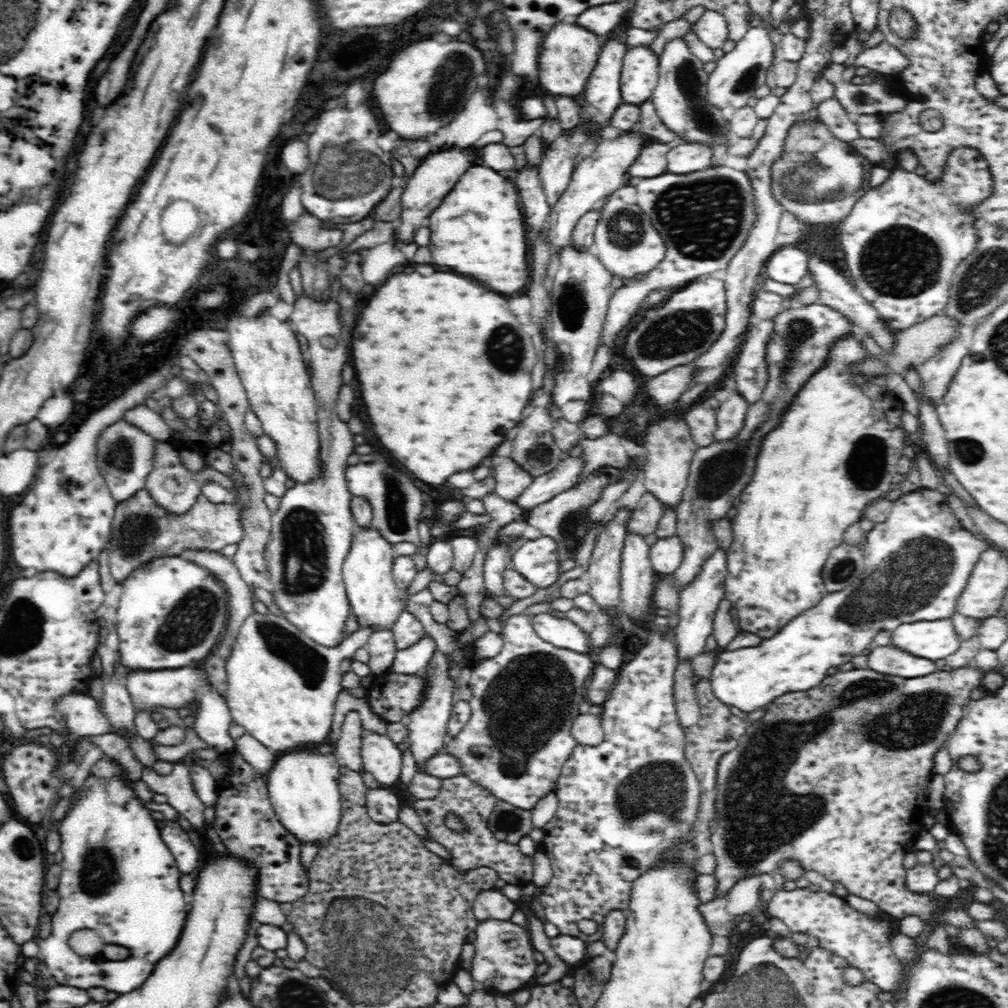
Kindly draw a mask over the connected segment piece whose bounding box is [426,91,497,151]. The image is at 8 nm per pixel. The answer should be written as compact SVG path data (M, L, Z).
M474 92L465 106L454 118L454 122L426 138L434 150L472 146L483 134L497 129L497 113L493 106L486 102L484 94Z

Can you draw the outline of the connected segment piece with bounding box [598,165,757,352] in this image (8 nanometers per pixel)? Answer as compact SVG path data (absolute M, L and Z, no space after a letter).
M726 166L707 167L699 171L680 174L666 172L654 178L644 178L636 186L637 204L650 217L654 228L661 234L667 251L665 258L658 266L643 274L640 278L630 279L619 289L615 289L609 300L608 310L600 330L598 347L602 346L606 352L611 352L616 334L626 326L628 320L640 310L644 298L650 294L650 290L666 290L675 292L678 288L690 285L700 276L706 276L726 268L730 258L742 248L750 228L754 226L756 218L756 207L754 207L754 192L750 185L750 178L744 172L728 170Z

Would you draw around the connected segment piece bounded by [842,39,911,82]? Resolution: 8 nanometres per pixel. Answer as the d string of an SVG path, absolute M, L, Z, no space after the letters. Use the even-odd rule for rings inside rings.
M884 39L873 47L864 48L855 61L844 68L842 76L845 82L855 81L858 66L866 66L885 76L901 74L910 64L909 58L903 52Z

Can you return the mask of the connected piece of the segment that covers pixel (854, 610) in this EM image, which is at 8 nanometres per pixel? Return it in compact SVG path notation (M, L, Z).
M920 489L907 494L901 495L894 504L890 511L890 518L886 522L875 524L875 526L868 532L864 533L864 540L861 542L861 550L864 553L865 568L859 577L859 581L856 581L852 587L840 590L838 592L828 592L818 600L816 606L805 610L802 614L799 614L792 621L788 622L788 626L784 626L781 630L778 630L777 634L770 636L770 638L762 638L759 644L755 646L749 646L746 648L739 648L738 650L724 651L720 650L715 660L709 681L711 682L711 690L714 695L722 701L725 705L736 706L742 710L742 712L754 712L754 710L760 710L770 705L770 702L782 697L784 694L802 692L810 690L810 687L818 686L819 682L822 682L823 678L828 675L828 668L834 668L839 666L841 669L849 666L849 662L858 656L862 650L868 650L872 644L872 640L880 630L890 630L892 632L895 628L898 628L901 624L918 621L933 621L951 618L955 614L955 606L958 599L968 584L970 575L972 574L974 565L982 556L982 552L990 549L990 546L984 542L984 540L978 539L970 530L967 530L960 519L954 515L952 508L946 502L947 489Z

